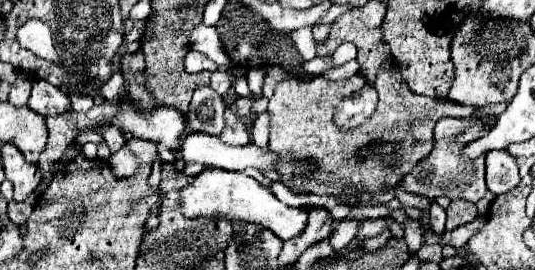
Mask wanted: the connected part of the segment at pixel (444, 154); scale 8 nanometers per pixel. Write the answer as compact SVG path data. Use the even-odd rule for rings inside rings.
M445 117L439 119L435 125L435 145L433 151L421 159L411 173L407 173L403 177L403 181L399 183L399 187L403 191L415 193L415 195L425 195L429 199L435 199L439 195L445 197L463 197L471 203L477 203L479 199L485 197L487 193L487 185L485 185L485 157L479 157L475 161L461 161L459 153L463 147L459 147L455 143L455 137L469 127L471 123L475 123L475 119L455 119L455 117Z

